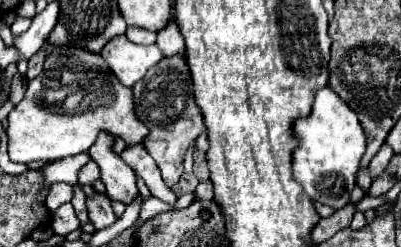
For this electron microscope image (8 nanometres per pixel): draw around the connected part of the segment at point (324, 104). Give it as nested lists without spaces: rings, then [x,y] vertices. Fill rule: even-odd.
[[[324,86],[314,96],[312,112],[294,122],[292,138],[298,142],[292,150],[294,180],[312,200],[328,204],[334,210],[346,206],[350,192],[356,186],[358,162],[366,150],[366,136],[358,116],[342,102],[338,94]]]

